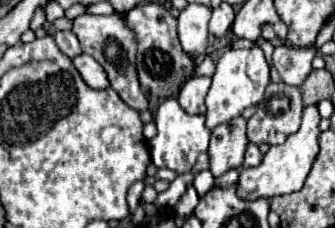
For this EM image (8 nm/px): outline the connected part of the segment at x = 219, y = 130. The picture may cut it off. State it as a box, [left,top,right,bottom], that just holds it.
[208,117,248,177]

